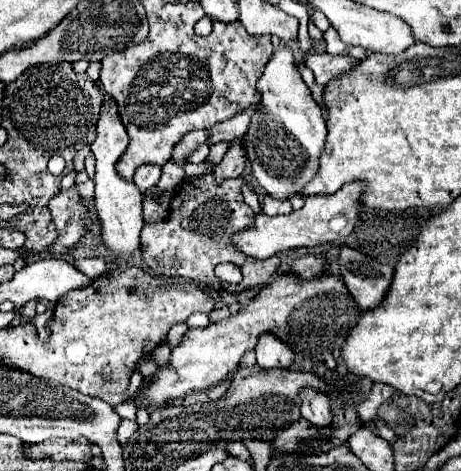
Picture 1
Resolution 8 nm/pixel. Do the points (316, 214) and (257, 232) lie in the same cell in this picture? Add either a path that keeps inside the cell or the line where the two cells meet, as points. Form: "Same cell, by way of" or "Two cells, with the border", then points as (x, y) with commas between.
Same cell, by way of (288, 228)

